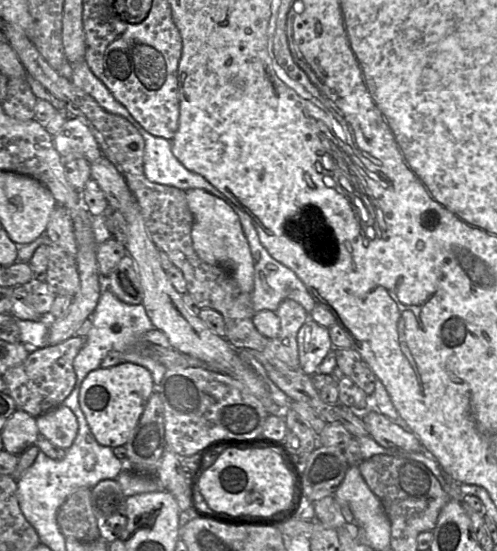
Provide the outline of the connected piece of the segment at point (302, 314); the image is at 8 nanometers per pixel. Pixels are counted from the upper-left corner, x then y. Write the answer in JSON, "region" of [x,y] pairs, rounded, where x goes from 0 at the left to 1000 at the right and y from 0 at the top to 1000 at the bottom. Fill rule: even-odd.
{"region":[[[575,543],[555,564],[563,579],[561,613],[592,657],[602,657],[598,608],[624,570],[596,546]]]}

